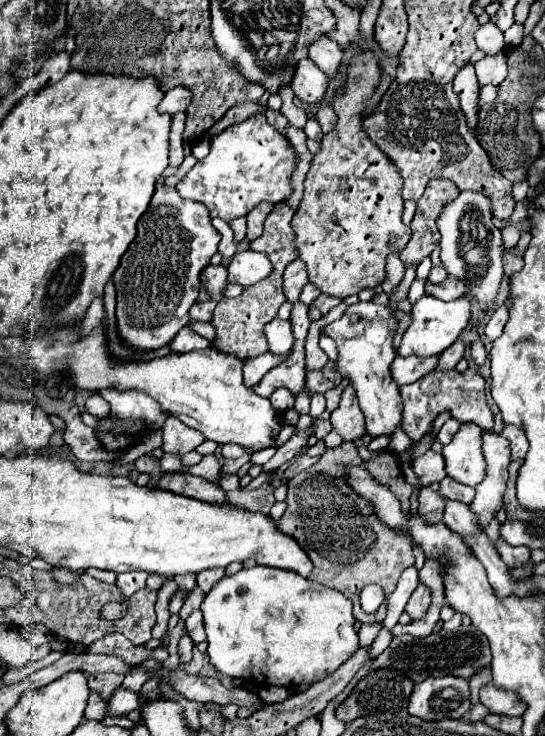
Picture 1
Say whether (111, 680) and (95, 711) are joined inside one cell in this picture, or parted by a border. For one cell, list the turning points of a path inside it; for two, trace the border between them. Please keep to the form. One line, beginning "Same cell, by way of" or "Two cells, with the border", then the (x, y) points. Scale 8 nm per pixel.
Two cells, with the border (90, 690), (98, 691), (107, 703)

